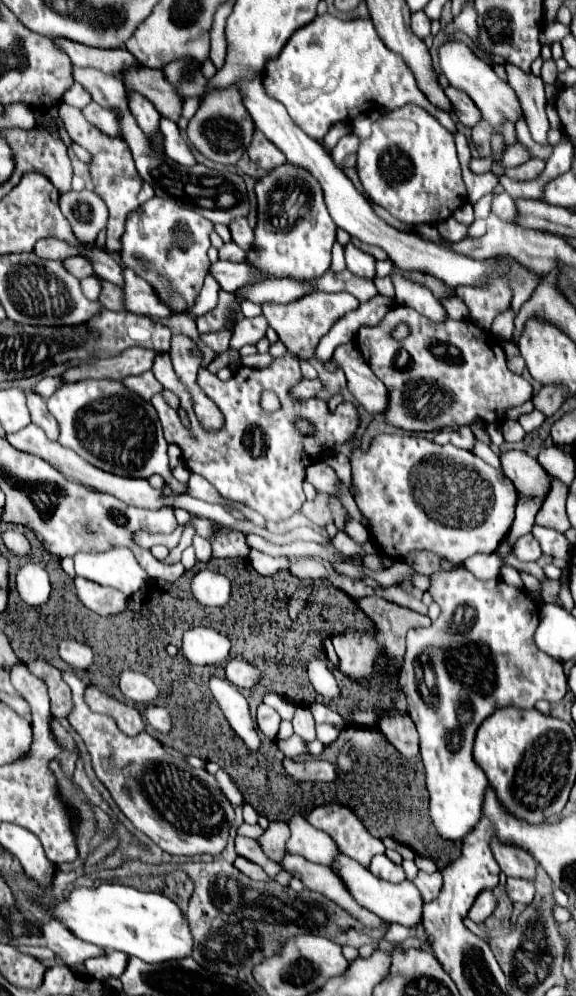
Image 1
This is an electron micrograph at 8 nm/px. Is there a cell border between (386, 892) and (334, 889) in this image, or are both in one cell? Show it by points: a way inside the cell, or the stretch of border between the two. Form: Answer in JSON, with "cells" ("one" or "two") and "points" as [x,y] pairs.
{"cells":"two","points":[[330,866],[341,876],[346,889],[350,892],[350,895],[353,895],[358,905],[368,908],[368,911],[383,919],[384,923]]}

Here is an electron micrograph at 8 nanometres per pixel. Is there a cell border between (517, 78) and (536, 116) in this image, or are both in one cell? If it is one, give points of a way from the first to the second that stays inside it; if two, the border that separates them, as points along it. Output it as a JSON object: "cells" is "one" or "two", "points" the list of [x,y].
{"cells":"one","points":[[526,97]]}

